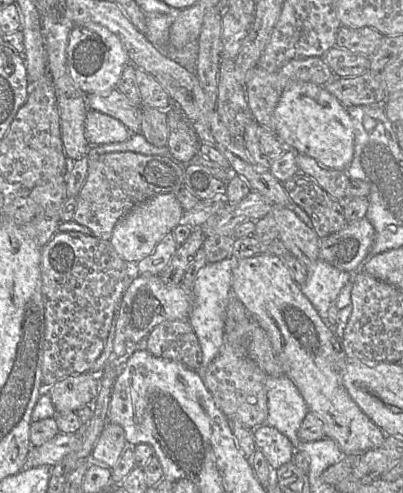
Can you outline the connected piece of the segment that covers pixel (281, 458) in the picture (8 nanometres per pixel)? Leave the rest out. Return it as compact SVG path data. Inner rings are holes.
M262 424L253 430L256 448L262 452L273 470L293 460L295 447L276 428Z

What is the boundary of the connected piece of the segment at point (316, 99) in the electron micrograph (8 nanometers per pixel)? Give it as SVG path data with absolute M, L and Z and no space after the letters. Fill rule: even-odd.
M309 82L288 85L275 108L276 135L296 153L315 159L322 166L346 171L354 158L354 124L348 108L323 86Z

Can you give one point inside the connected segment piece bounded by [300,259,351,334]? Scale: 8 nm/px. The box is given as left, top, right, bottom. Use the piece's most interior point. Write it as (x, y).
(324, 282)

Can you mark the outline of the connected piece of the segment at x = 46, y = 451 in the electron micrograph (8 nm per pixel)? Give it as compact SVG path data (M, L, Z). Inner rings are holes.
M58 433L41 446L32 446L27 454L26 467L55 466L72 452L81 441L81 433Z

